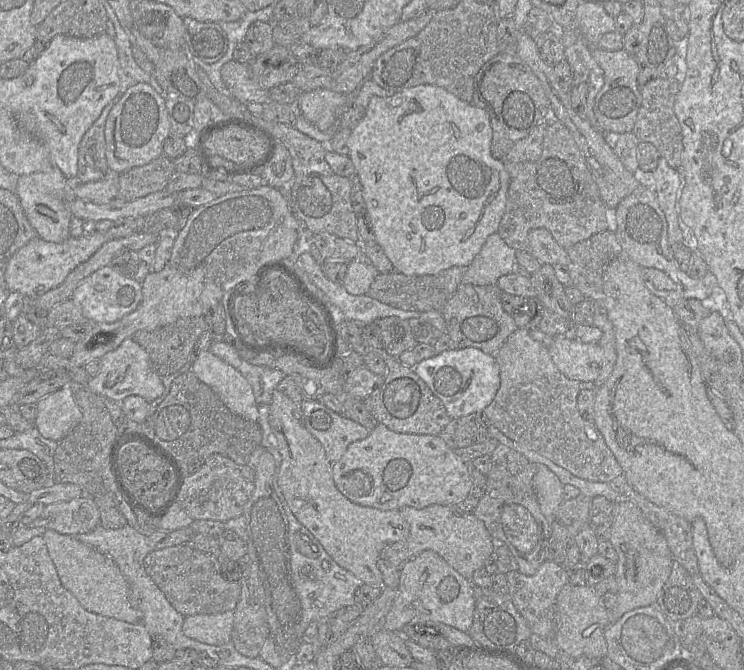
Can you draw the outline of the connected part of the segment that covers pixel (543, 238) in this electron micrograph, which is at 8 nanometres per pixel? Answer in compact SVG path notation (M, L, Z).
M546 229L531 230L529 235L529 253L542 265L559 264L568 266L568 252L561 247Z

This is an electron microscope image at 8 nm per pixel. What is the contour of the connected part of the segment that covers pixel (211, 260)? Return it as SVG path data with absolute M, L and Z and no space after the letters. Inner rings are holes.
M262 185L225 194L193 209L175 233L171 256L164 268L159 272L151 271L141 283L142 301L138 307L116 322L92 323L89 332L76 343L70 357L71 362L77 366L85 366L92 360L100 360L139 330L153 330L181 318L203 317L211 306L218 304L223 304L225 308L237 290L253 282L268 266L274 263L294 264L297 241L298 221L283 189ZM105 335L110 336L109 341L101 339Z

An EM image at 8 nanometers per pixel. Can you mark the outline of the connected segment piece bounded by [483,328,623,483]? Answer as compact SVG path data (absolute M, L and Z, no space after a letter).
M517 329L513 332L508 339L505 341L503 346L499 349L499 351L495 355L496 362L498 363L499 370L500 370L500 387L493 399L493 401L488 405L484 411L483 416L486 416L494 427L496 427L500 432L502 432L505 436L510 438L511 440L521 444L522 446L532 450L545 458L549 459L550 461L554 462L555 464L561 466L562 468L568 470L574 476L595 482L604 482L610 483L618 476L623 474L623 469L616 460L615 456L613 455L612 451L607 446L604 437L599 432L597 427L593 422L589 422L581 416L577 407L577 398L579 395L581 388L581 383L578 380L573 380L566 377L562 374L559 369L556 367L552 358L549 353L549 348L543 346L541 343L537 342L530 336L529 330L525 329Z

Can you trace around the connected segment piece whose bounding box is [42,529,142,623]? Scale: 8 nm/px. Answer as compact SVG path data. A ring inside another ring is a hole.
M46 529L42 537L63 587L71 592L86 610L128 623L142 623L142 612L132 604L129 585L111 557L82 543L75 536L61 534L52 529Z

